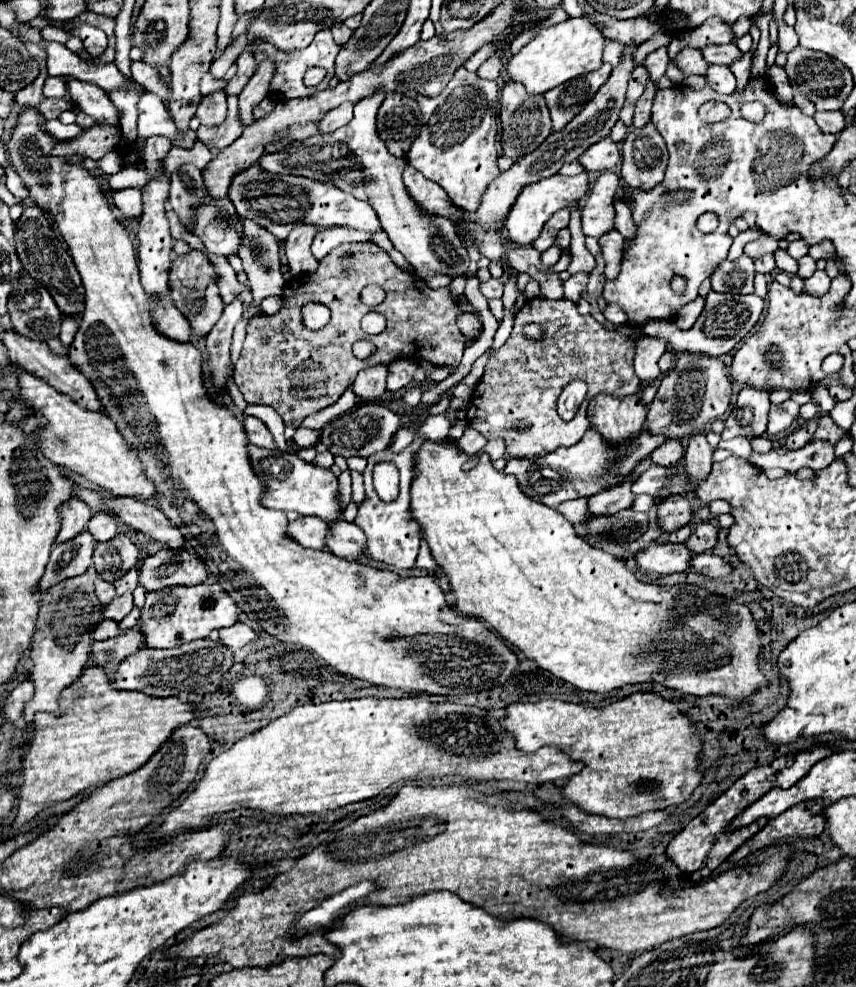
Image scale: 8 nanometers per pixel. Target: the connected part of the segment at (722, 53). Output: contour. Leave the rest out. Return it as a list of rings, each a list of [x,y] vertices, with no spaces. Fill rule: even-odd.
[[[734,42],[730,44],[720,44],[720,46],[710,46],[708,50],[702,50],[702,56],[710,62],[710,64],[724,64],[724,66],[732,66],[736,60],[742,58],[742,52],[738,50],[738,46]]]

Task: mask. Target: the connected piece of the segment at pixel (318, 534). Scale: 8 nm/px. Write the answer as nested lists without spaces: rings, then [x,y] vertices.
[[[300,516],[298,520],[290,522],[288,526],[288,536],[292,540],[296,540],[298,544],[302,544],[304,548],[326,548],[326,540],[330,536],[330,528],[324,520],[316,520],[316,518],[304,518]]]

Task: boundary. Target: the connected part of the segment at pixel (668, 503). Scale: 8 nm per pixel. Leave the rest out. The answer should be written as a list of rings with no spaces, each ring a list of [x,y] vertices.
[[[668,496],[666,500],[658,502],[656,520],[658,520],[658,526],[662,528],[662,532],[666,532],[666,534],[678,530],[680,526],[684,526],[692,520],[690,502],[682,496]]]

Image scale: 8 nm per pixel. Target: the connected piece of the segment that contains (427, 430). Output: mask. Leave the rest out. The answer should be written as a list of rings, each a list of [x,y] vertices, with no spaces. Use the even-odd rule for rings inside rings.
[[[446,412],[436,414],[436,416],[428,416],[426,422],[420,426],[422,436],[428,436],[430,440],[446,440],[450,428],[452,428],[452,422]]]

